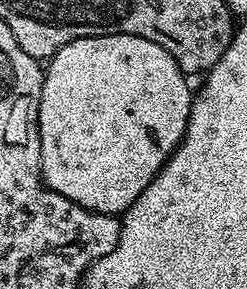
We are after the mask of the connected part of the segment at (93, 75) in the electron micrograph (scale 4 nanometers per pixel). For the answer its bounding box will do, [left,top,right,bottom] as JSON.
[37,33,195,214]

